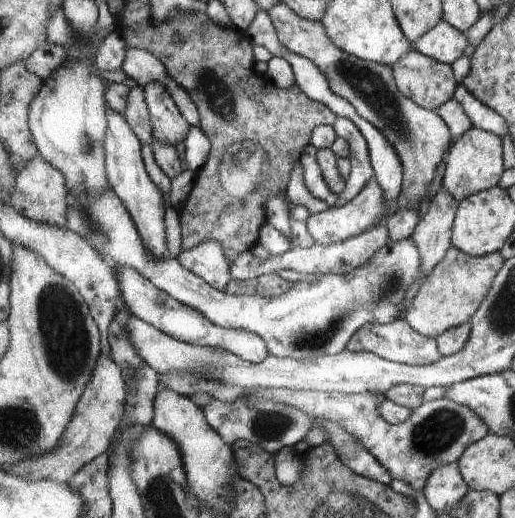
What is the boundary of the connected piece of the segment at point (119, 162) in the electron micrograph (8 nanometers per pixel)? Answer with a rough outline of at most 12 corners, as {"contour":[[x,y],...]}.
{"contour":[[107,108],[107,178],[148,251],[166,246],[164,194],[124,115]]}

